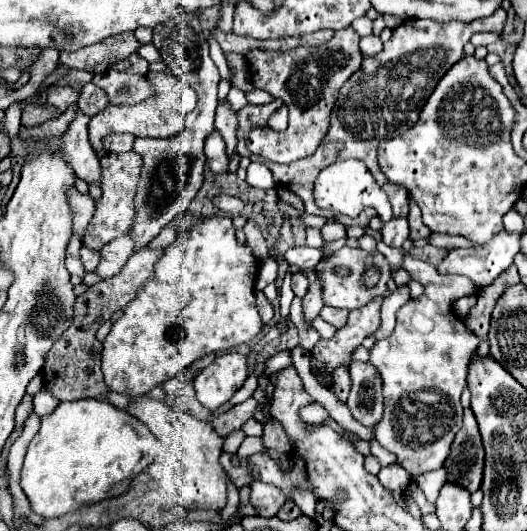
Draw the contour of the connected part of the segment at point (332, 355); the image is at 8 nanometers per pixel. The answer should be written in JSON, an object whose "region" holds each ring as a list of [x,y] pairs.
{"region":[[[378,298],[358,310],[352,310],[346,326],[336,330],[334,338],[316,342],[316,346],[310,350],[310,368],[316,376],[318,366],[324,366],[324,374],[318,378],[318,382],[328,386],[332,382],[332,372],[340,366],[348,366],[352,352],[362,344],[366,336],[378,330],[381,324],[381,305],[382,300]]]}

